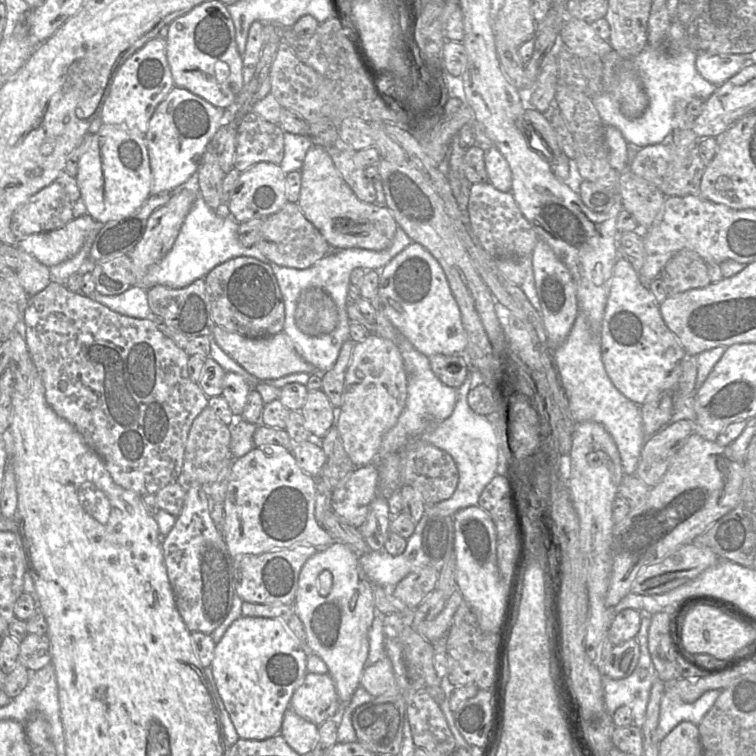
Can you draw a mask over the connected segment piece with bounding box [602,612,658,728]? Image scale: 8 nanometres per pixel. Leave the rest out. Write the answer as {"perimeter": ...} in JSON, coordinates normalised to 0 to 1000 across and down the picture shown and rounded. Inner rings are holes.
{"perimeter":[[[848,810],[848,813],[848,828],[840,843],[847,856],[847,868],[840,886],[824,898],[796,894],[799,930],[803,940],[810,946],[821,934],[833,935],[839,948],[837,959],[847,963],[853,955],[861,909],[870,898],[857,858],[857,832],[862,812]]]}

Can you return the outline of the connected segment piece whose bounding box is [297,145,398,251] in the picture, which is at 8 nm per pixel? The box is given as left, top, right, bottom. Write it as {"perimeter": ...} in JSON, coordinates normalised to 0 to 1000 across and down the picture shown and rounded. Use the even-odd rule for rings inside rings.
{"perimeter":[[[413,192],[397,228],[398,251],[393,270],[437,325],[447,329],[505,332],[517,324],[526,302],[517,279],[511,271],[475,265],[429,194]]]}

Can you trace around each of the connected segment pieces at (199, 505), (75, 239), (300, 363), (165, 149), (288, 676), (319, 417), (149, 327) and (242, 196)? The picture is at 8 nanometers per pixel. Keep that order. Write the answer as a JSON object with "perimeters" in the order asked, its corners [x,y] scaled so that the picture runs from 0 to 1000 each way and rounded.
{"perimeters":[[[[262,638],[250,640],[242,672],[233,684],[233,690],[226,702],[218,710],[214,710],[213,722],[221,763],[241,820],[251,836],[263,835],[278,840],[294,825],[307,803],[308,791],[312,786],[311,749],[296,712],[279,685],[274,653]]],[[[110,284],[75,304],[24,313],[21,327],[66,354],[99,339],[115,312],[136,298],[118,284]]],[[[283,431],[280,442],[288,458],[300,470],[343,503],[369,501],[389,493],[413,496],[421,491],[393,467],[385,448],[374,439],[353,446],[331,447]]],[[[231,114],[222,123],[205,144],[190,179],[200,224],[200,258],[233,249],[261,228],[276,188],[295,165],[296,146],[245,116]]],[[[320,815],[303,828],[294,845],[286,851],[278,884],[283,899],[282,911],[319,978],[349,979],[370,971],[385,922],[407,890],[405,873],[409,864],[411,862],[398,856],[369,819]]],[[[426,516],[407,517],[403,534],[397,542],[403,566],[422,579],[427,579],[443,561],[444,545]]],[[[70,372],[52,388],[38,392],[29,425],[33,430],[33,451],[42,480],[54,500],[61,533],[78,552],[93,560],[134,606],[148,635],[159,644],[185,656],[205,653],[217,643],[233,638],[241,624],[250,569],[257,554],[275,537],[276,528],[262,507],[257,507],[250,499],[247,467],[213,440],[197,422],[180,422],[156,415],[110,389],[94,386],[83,374]]],[[[343,214],[317,229],[300,272],[304,286],[315,295],[337,288],[353,288],[380,267],[377,230],[369,218]]]]}

